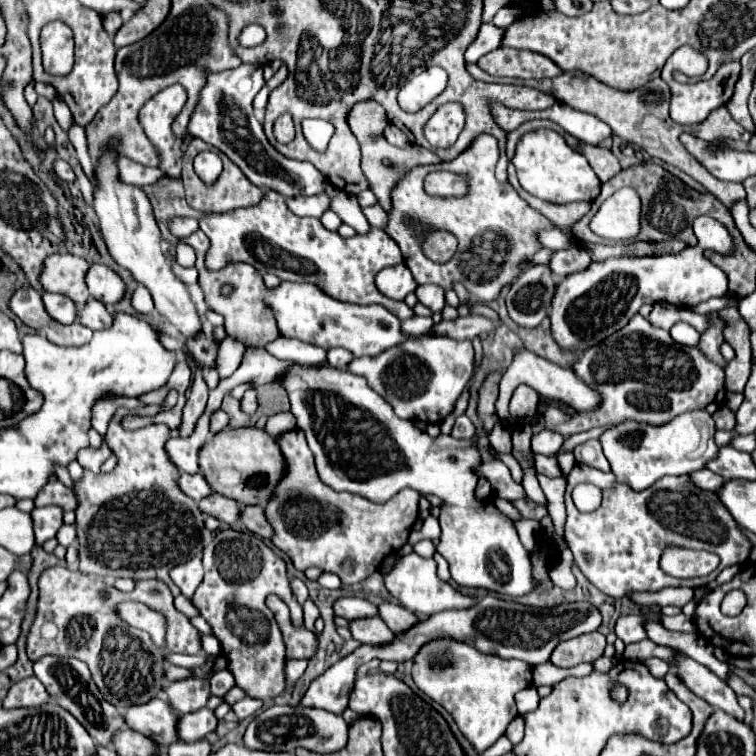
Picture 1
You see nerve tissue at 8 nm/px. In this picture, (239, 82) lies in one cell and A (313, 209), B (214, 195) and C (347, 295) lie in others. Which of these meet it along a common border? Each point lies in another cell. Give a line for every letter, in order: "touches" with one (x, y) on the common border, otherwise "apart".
A: touches (304, 195)
B: touches (241, 171)
C: touches (277, 192)

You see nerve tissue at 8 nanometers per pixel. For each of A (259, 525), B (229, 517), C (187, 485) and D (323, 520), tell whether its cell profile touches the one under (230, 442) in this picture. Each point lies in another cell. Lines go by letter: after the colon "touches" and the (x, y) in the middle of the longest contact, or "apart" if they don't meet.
A: touches (253, 504)
B: touches (229, 497)
C: touches (207, 481)
D: touches (285, 469)

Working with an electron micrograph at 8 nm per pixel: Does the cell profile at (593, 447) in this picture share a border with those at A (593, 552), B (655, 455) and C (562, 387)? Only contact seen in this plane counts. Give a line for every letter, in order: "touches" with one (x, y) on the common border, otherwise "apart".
A: touches (592, 466)
B: touches (604, 454)
C: apart

